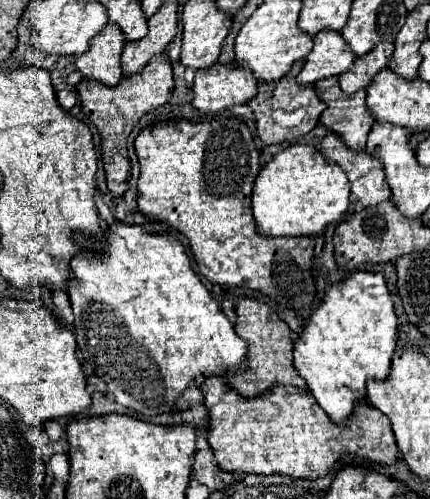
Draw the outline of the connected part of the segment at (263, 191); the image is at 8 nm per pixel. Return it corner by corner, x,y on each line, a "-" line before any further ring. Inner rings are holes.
294,144
278,152
256,176
252,210
264,236
316,236
330,222
338,222
348,208
350,182
336,162
328,162
316,148

